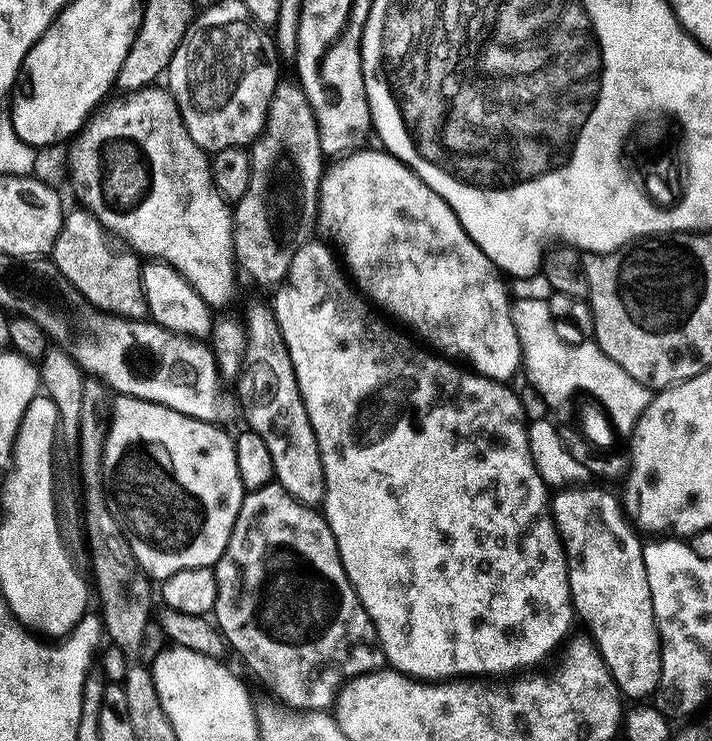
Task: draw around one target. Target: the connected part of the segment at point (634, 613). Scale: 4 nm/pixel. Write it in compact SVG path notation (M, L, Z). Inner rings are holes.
M573 486L557 491L551 497L550 507L556 528L568 554L568 585L572 591L572 606L577 617L588 623L587 631L596 641L614 682L625 697L648 698L660 687L660 631L656 628L656 615L650 594L650 582L646 574L641 552L641 537L637 529L624 521L620 504L604 488Z

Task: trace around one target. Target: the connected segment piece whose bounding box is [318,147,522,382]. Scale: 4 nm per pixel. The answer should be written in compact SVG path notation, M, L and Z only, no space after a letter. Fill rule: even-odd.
M365 147L363 150L349 151L339 158L333 159L331 161L332 165L330 165L329 168L327 165L327 167L323 169L322 175L318 181L318 187L320 187L320 232L325 236L321 237L323 237L329 245L335 246L338 252L338 247L340 247L341 253L339 252L339 255L342 257L342 260L342 255L344 255L345 261L343 260L343 263L346 265L346 268L346 263L348 263L349 269L347 268L347 271L350 273L355 287L359 289L373 305L379 306L385 313L393 312L393 314L401 320L401 322L399 321L401 325L409 324L409 326L413 328L411 331L415 333L417 337L425 336L425 338L429 340L427 343L431 345L433 349L447 354L449 357L459 358L461 361L469 360L469 362L464 362L471 365L480 375L488 376L491 380L511 381L510 378L515 374L516 368L518 372L518 369L521 367L522 357L520 354L518 334L514 330L514 322L512 321L510 295L508 296L507 290L504 289L503 282L500 281L500 279L502 279L501 273L498 271L496 265L492 263L490 257L466 234L462 222L456 217L452 207L450 207L437 192L430 190L430 186L426 186L426 182L422 182L422 178L418 178L412 169L407 168L400 159L390 155L388 151L379 150L380 152L375 152L374 149L367 148L368 147Z

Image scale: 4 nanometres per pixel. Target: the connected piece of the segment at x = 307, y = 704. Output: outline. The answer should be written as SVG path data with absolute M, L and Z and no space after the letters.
M275 482L253 488L245 495L242 506L238 510L238 518L232 527L226 550L220 556L220 561L214 565L216 573L216 607L214 609L214 624L219 635L228 639L228 644L236 652L249 656L252 660L264 664L268 671L268 680L276 691L275 697L289 707L301 710L328 710L333 707L336 693L349 678L363 675L365 672L375 672L385 663L384 651L380 648L380 641L376 638L376 627L372 619L366 614L346 570L342 566L342 558L338 554L338 546L334 534L330 530L328 521L315 507L303 504L290 495L282 485Z

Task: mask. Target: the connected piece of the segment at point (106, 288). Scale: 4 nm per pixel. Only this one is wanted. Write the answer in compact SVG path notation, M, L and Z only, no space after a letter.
M76 206L73 212L71 209L65 215L64 227L52 247L50 259L94 307L116 316L126 316L130 320L144 320L149 313L147 298L144 296L141 261L131 251L115 252L107 248L107 239L106 229L96 221L87 207Z

